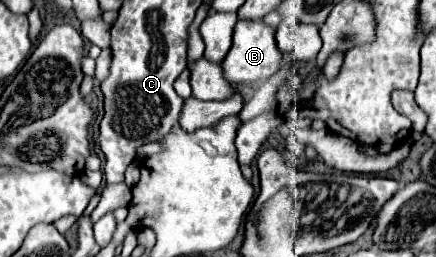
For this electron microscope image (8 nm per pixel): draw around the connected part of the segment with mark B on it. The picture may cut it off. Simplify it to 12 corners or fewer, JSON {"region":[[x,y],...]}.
{"region":[[238,19],[230,55],[232,83],[272,77],[282,63],[276,29]]}

